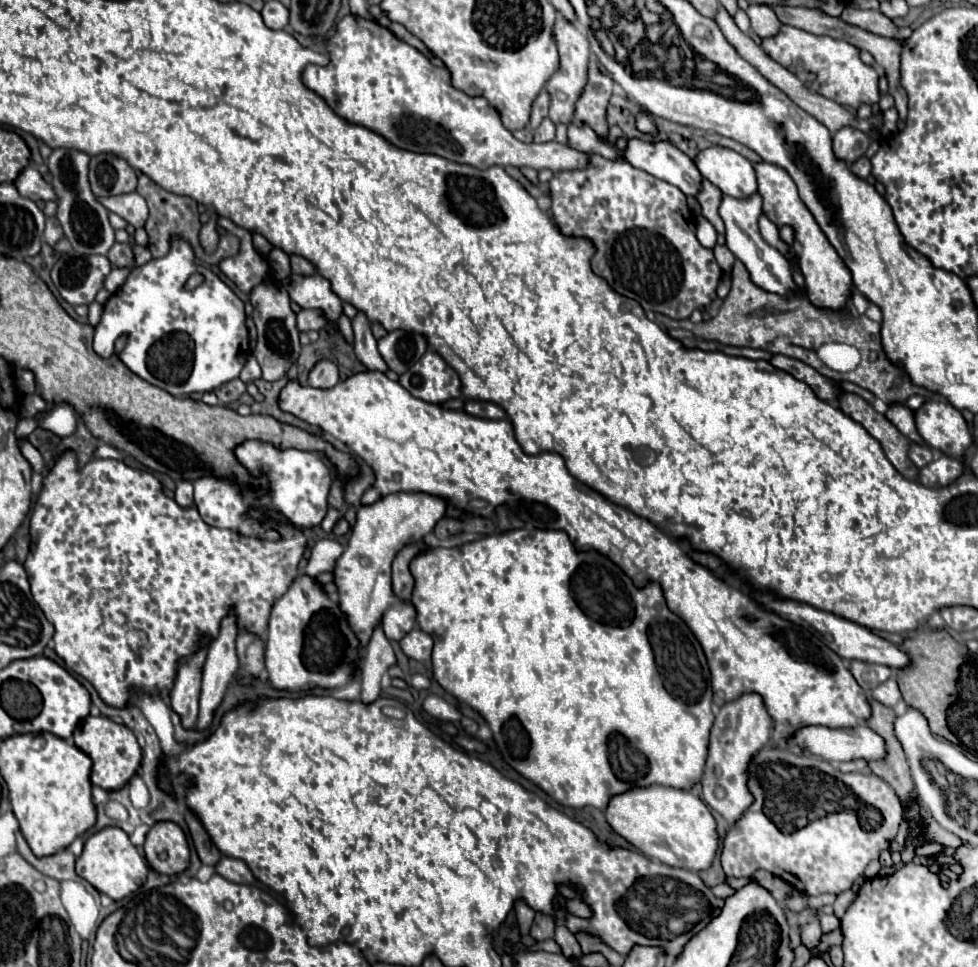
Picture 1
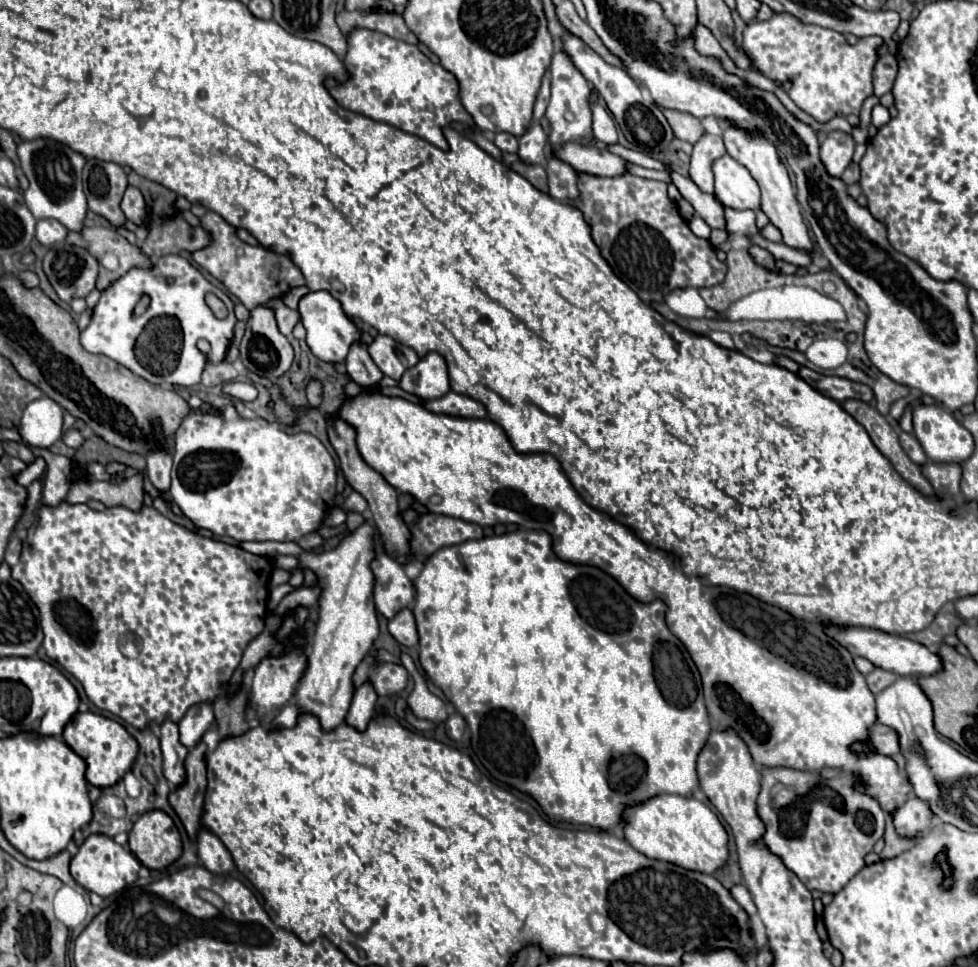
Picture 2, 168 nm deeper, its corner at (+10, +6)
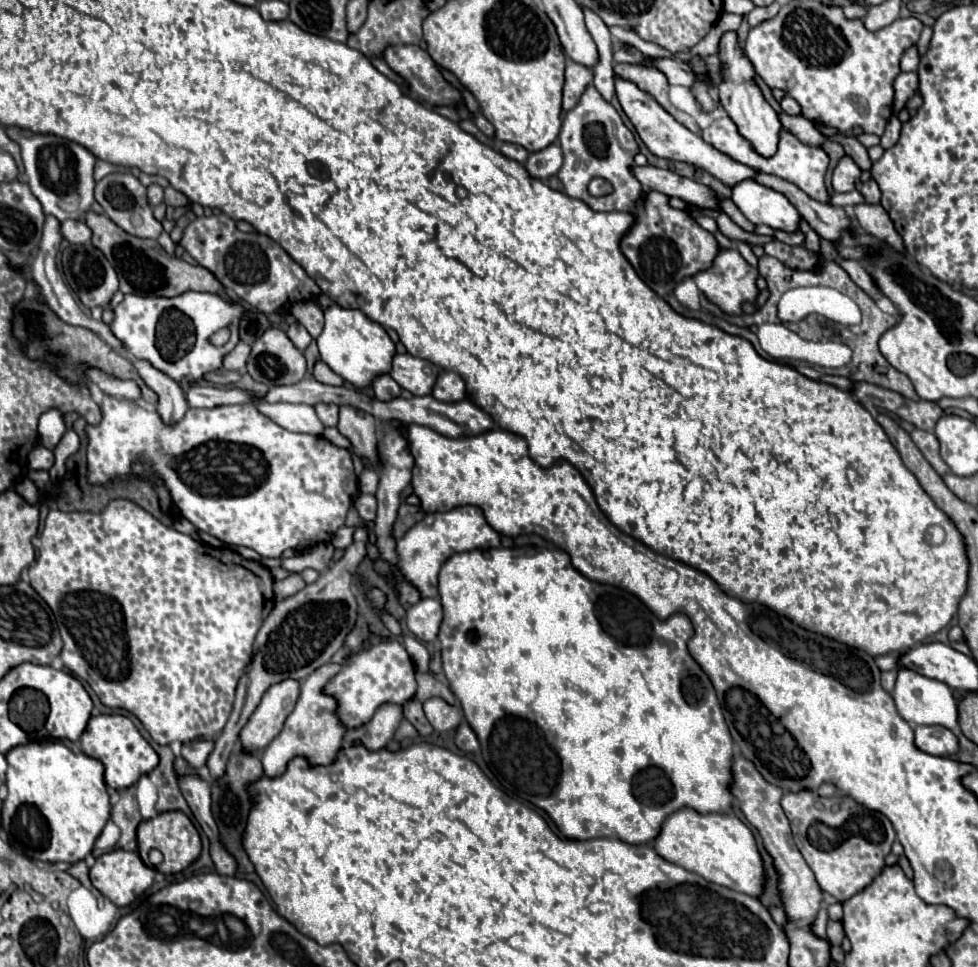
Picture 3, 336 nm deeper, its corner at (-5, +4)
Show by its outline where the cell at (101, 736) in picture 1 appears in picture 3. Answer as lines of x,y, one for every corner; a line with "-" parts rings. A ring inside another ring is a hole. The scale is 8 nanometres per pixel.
99,714
99,716
89,718
87,728
81,736
81,748
87,756
97,758
105,766
105,784
115,788
115,790
129,788
143,774
149,774
159,762
157,752
139,734
135,724
129,718
119,714

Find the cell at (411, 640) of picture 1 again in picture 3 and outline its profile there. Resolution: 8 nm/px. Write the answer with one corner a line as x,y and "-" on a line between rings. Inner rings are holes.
421,598
415,606
407,610
407,628
421,640
433,642
443,620
441,604
437,598

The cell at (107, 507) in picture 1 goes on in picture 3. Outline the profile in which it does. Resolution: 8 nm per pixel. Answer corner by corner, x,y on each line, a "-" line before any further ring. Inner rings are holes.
111,500
101,514
51,510
45,520
45,528
41,532
41,556
37,558
37,564
33,562
29,566
29,576
31,576
31,586
51,606
51,610
55,614
55,620
57,620
57,626
59,626
59,632
63,638
63,650
61,650
63,664
77,678
85,680
105,706
123,708
123,710
129,710
131,714
135,714
141,720
141,724
145,726
145,730
151,734
151,738
159,744
169,744
173,740
187,744
187,742
201,738
201,736
209,738
209,740
217,738
215,734
219,734
223,730
223,726
231,714
239,678
243,676
243,670
251,662
255,634
259,632
259,626
265,622
267,614
273,610
273,604
275,604
273,576
261,562
247,560
229,548
213,548
213,546
207,546
207,544
187,536
187,534
181,534
175,528
161,524
155,516
145,512
135,502
-
121,612
123,612
123,628
117,630
117,618
121,618

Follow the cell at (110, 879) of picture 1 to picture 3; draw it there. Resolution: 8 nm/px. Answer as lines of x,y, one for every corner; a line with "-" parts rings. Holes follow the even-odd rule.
117,848
117,850
111,850
111,852
101,854
95,860
95,866
89,870
89,876
91,876
93,886
103,896
107,896
113,904
127,906
127,904
131,904
137,896
141,896
153,884
153,880
155,880
155,868
145,866
137,852
129,852
129,850

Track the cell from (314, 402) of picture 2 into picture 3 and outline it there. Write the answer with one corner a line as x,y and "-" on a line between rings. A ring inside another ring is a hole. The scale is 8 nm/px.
319,402
319,404
315,404
315,412
317,412
319,420
321,420
325,426
337,426
337,414
339,414
339,406
337,406
337,404

